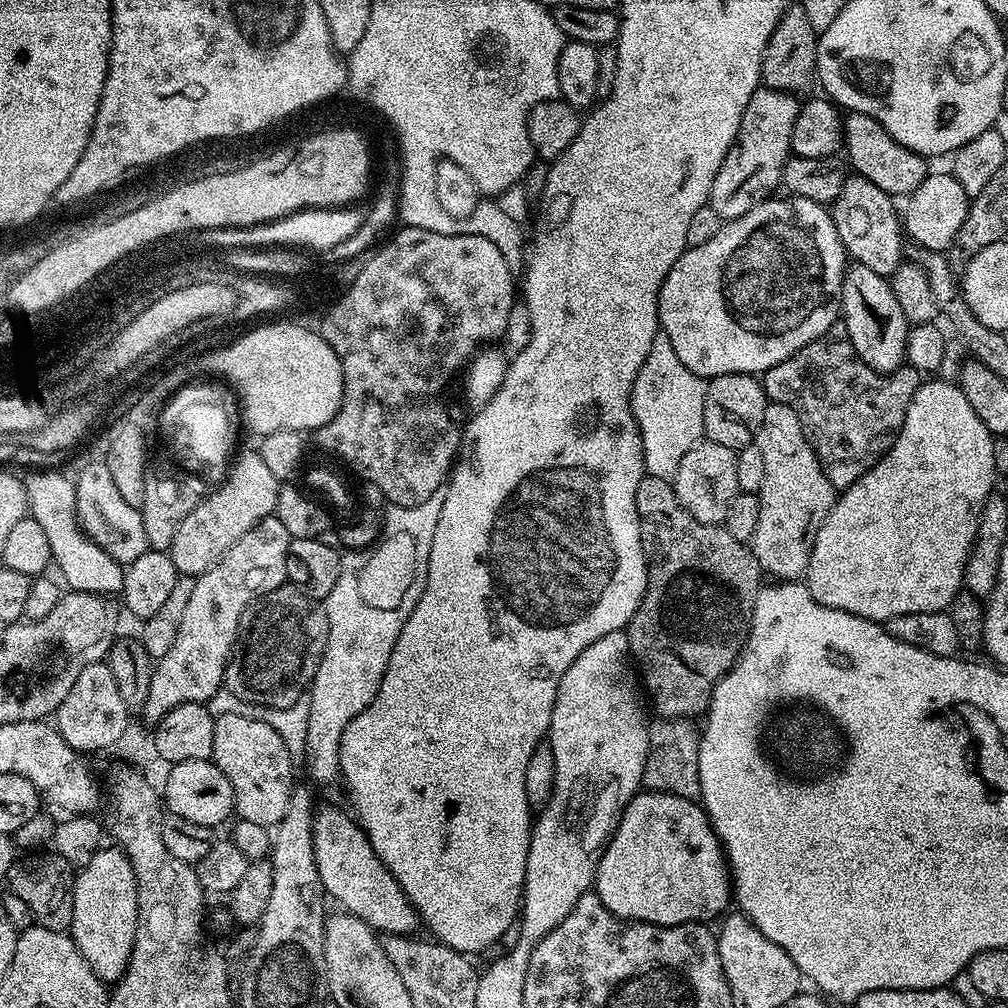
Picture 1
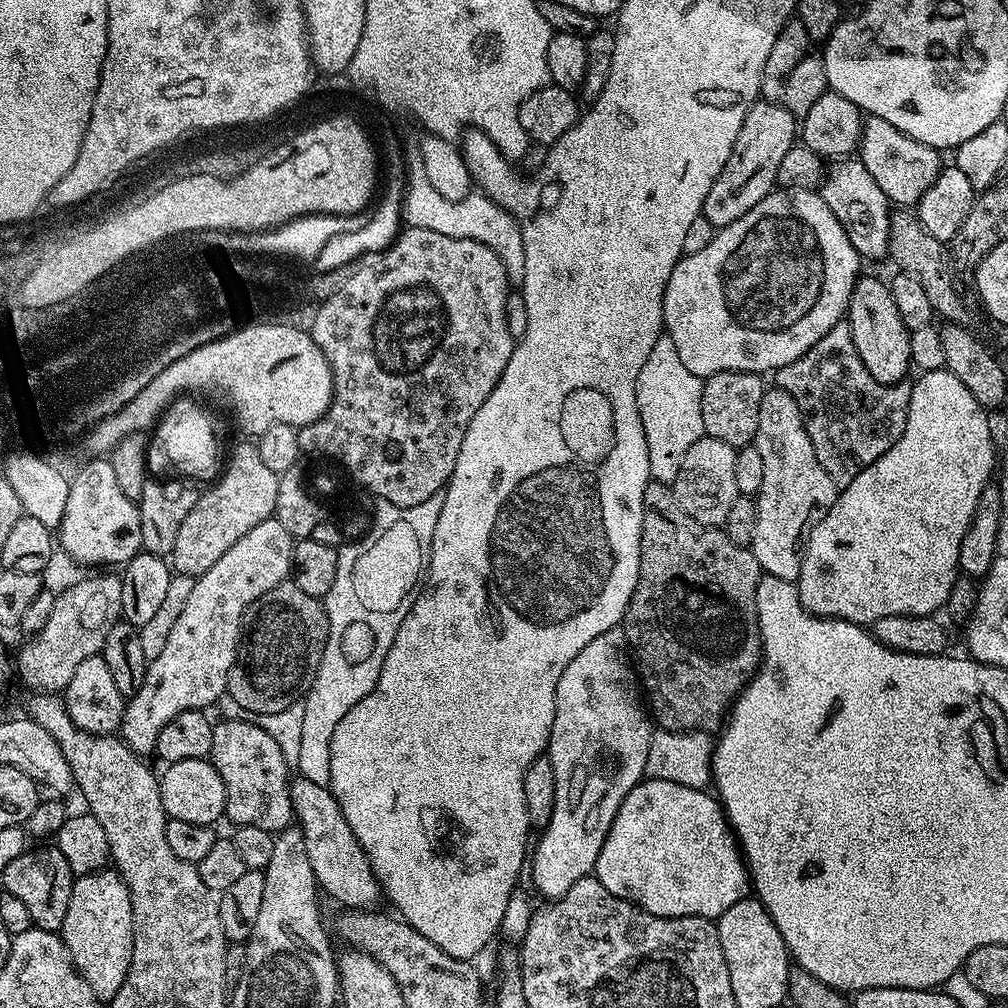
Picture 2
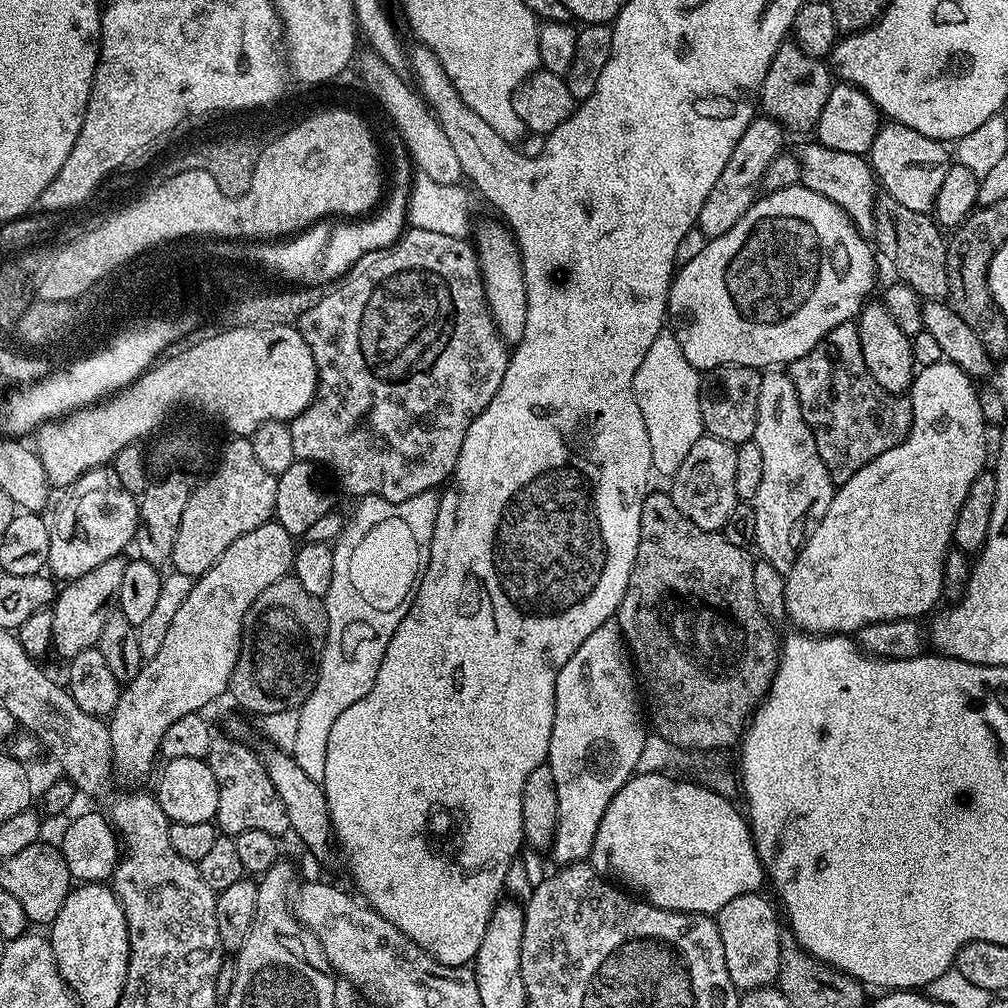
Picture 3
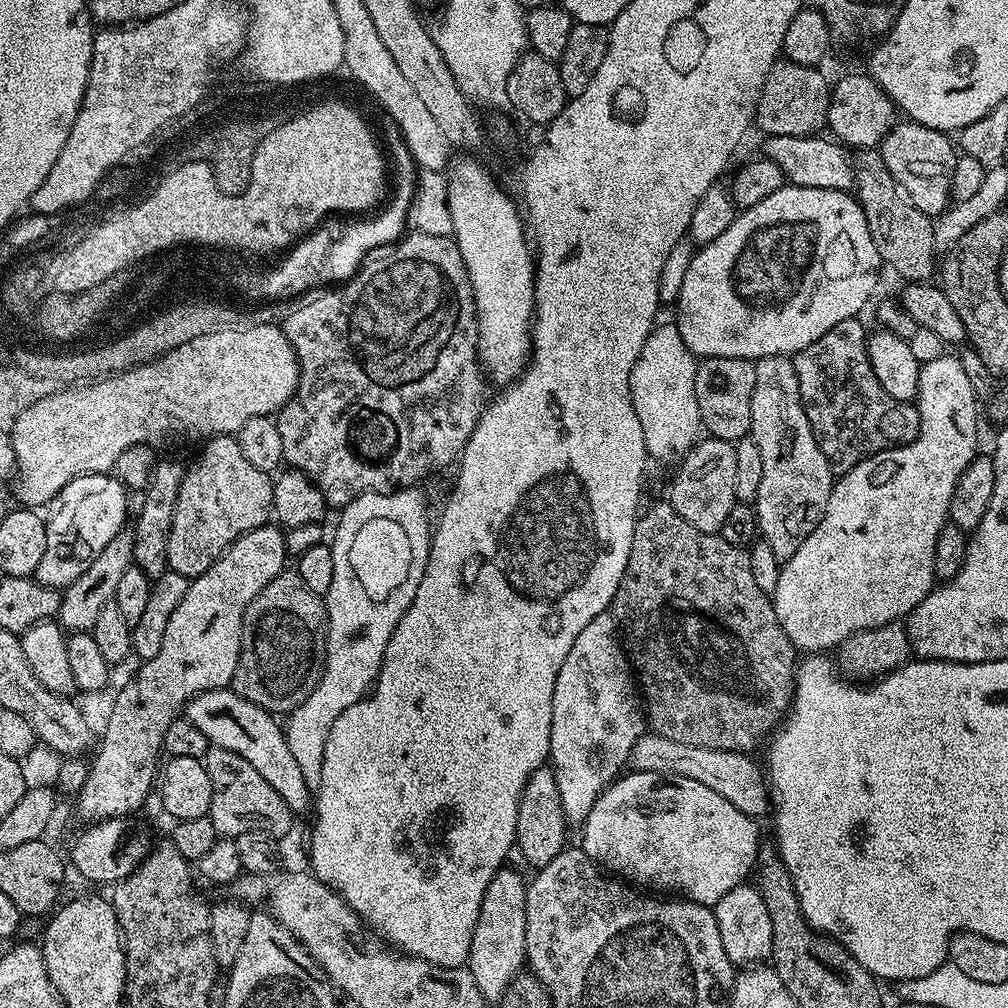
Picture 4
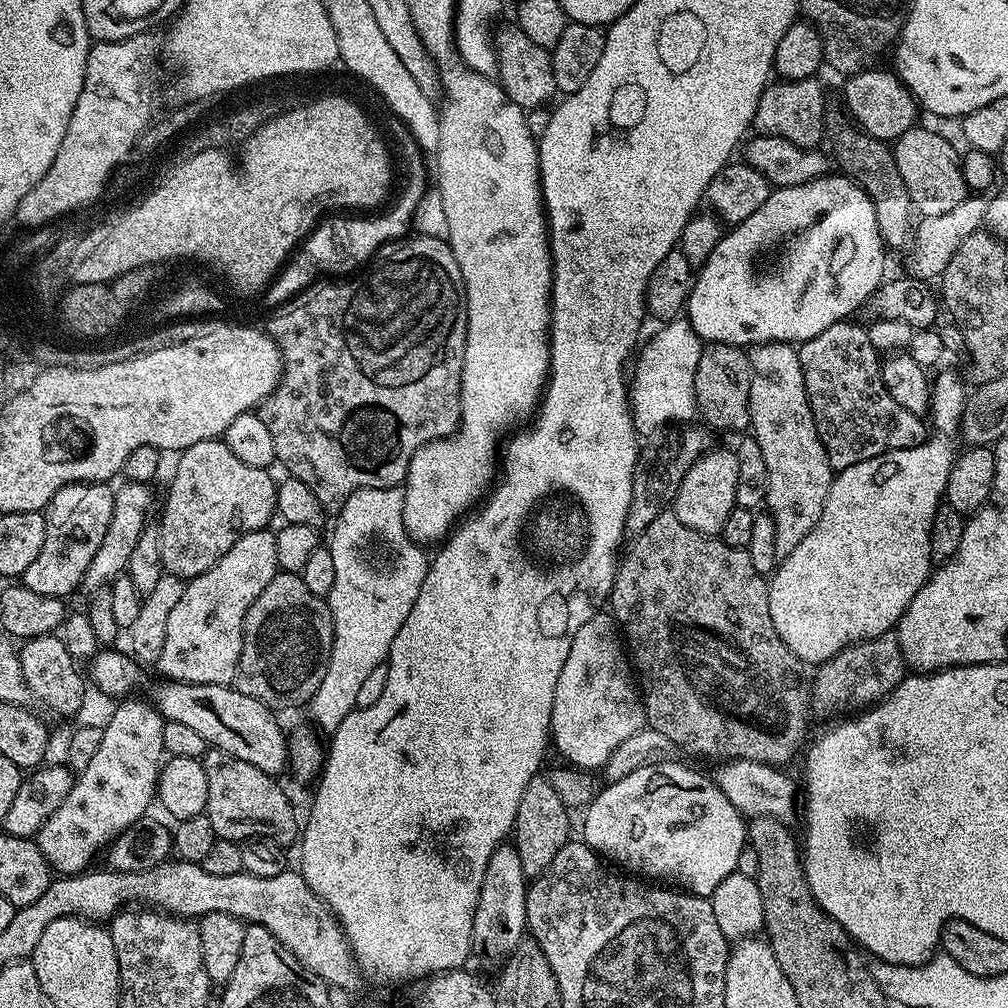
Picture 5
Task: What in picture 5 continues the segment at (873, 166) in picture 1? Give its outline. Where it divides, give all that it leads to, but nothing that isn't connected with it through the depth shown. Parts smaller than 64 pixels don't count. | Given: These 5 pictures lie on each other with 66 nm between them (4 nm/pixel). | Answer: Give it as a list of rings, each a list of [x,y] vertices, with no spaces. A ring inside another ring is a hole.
[[[914,126],[894,142],[898,174],[902,174],[912,207],[921,217],[950,214],[958,202],[970,195],[960,169],[961,153],[946,137],[920,127]]]

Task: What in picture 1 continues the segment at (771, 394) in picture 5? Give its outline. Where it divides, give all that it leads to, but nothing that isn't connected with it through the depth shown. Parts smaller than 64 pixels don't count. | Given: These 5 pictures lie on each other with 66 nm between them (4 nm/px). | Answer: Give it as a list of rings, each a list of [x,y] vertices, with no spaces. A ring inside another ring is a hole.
[[[769,403],[768,409],[762,414],[762,426],[758,426],[754,443],[758,450],[762,450],[762,458],[766,461],[766,478],[762,478],[758,493],[762,510],[758,514],[758,530],[754,530],[754,538],[750,542],[752,553],[761,569],[767,575],[769,572],[777,581],[803,581],[808,575],[812,543],[836,502],[837,489],[826,478],[820,460],[802,430],[802,422],[798,422],[798,414],[794,414],[790,406]]]

